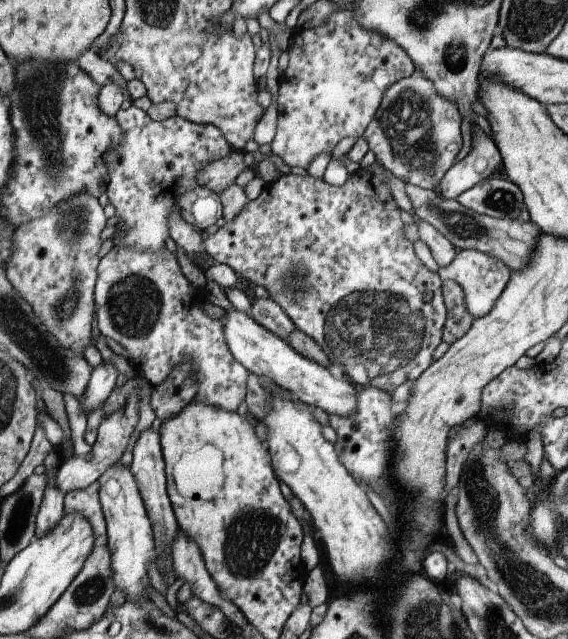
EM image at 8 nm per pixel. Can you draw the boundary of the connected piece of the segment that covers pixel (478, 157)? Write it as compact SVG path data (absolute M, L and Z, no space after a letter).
M476 126L472 134L470 152L446 172L438 186L439 194L445 199L457 199L475 183L498 175L502 169L502 161L493 139Z

